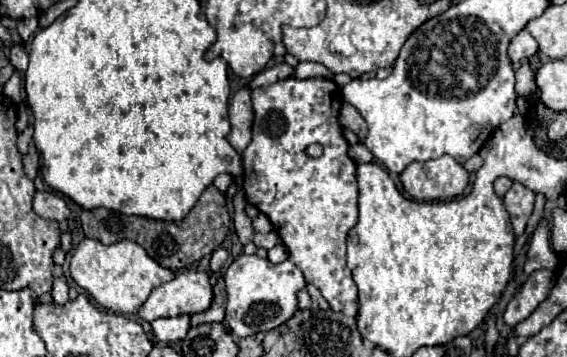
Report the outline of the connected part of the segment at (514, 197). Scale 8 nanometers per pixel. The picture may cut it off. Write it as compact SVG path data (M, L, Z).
M514 182L514 186L504 196L504 206L510 212L512 228L514 228L516 236L524 234L528 218L534 210L534 192L530 188L526 188L524 184Z

